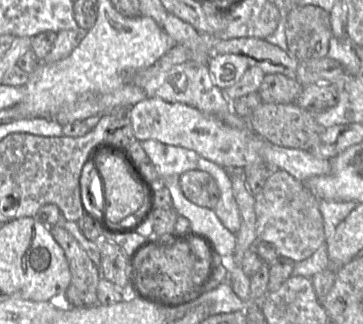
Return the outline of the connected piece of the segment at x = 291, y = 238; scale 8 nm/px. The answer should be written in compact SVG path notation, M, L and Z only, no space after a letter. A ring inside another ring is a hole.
M272 169L262 190L255 196L258 240L272 243L278 254L295 262L307 259L326 241L319 199L285 170Z

